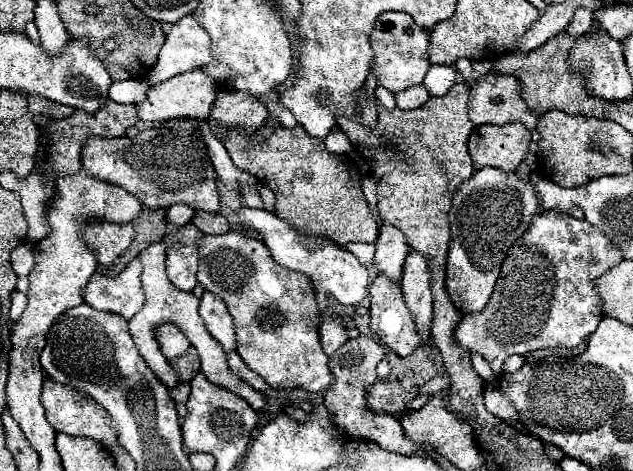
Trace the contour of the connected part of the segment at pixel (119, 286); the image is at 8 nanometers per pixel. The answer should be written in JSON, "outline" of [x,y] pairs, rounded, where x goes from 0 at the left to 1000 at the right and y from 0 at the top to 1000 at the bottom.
{"outline":[[[212,548],[205,565],[180,590],[148,577],[130,620],[130,633],[152,658],[180,662],[205,679],[227,645],[227,637],[215,637],[215,620],[221,611],[221,582],[224,565],[218,548]]]}

